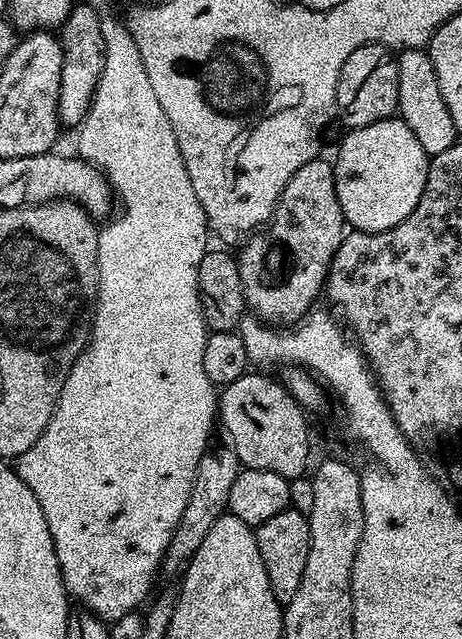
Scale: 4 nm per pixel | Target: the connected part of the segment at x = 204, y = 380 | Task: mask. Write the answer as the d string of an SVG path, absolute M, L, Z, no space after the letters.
M109 16L103 17L100 32L104 32L106 45L104 72L98 81L90 111L86 113L82 125L77 127L77 153L105 173L110 181L110 188L120 203L120 209L98 231L98 300L94 304L94 325L90 328L90 342L72 364L64 380L64 388L60 388L60 400L56 400L56 408L52 412L52 420L48 420L48 428L44 428L40 440L36 440L36 444L32 444L28 452L16 459L16 469L20 480L24 480L28 488L32 488L32 496L40 500L44 520L48 520L48 532L52 532L52 544L56 548L62 583L66 585L69 597L75 603L82 602L78 604L97 618L111 623L120 616L135 613L139 609L138 605L151 597L150 589L154 586L154 577L159 577L168 540L172 540L172 532L176 532L176 524L180 524L180 516L184 516L184 504L188 504L188 492L192 492L196 468L211 445L210 429L216 426L216 388L204 372L204 344L208 327L198 295L200 260L204 260L208 249L208 227L204 208L200 208L200 200L196 200L192 180L188 180L188 168L184 168L184 156L180 156L180 144L176 144L176 132L172 132L172 124L168 124L168 116L164 108L160 108L160 100L156 100L156 92L148 80L148 72L144 72L144 60L140 60L140 48L136 48L132 32L121 17Z

